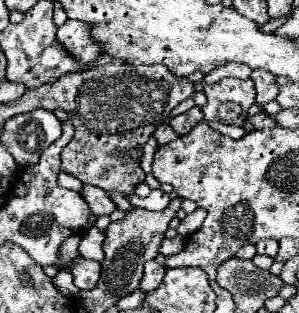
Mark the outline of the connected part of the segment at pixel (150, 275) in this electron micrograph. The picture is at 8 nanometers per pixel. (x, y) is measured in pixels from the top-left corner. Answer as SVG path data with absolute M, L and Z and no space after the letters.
M149 260L145 264L145 272L143 272L143 280L141 280L139 290L145 292L145 294L147 292L153 292L163 282L163 276L165 276L165 268L159 266L155 260Z

